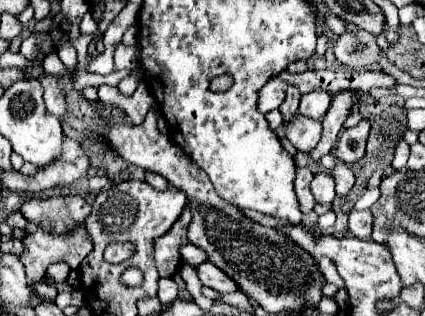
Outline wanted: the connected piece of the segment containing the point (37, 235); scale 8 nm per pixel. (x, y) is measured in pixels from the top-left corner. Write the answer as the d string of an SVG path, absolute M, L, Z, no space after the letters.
M80 225L80 229L70 237L52 237L48 231L38 227L24 239L24 243L28 253L20 255L20 259L26 265L30 287L46 275L46 267L50 263L64 261L72 269L78 269L82 259L92 251L92 241L84 225Z

